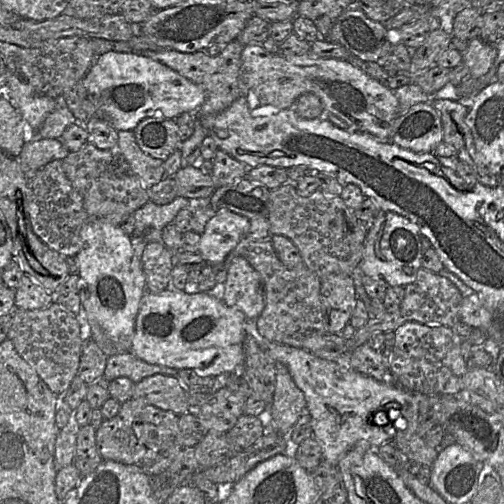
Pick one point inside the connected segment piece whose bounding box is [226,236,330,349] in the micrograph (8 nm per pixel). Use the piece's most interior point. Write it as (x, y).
(293, 314)

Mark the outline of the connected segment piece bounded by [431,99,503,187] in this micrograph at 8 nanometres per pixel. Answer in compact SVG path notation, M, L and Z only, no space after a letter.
M431 99L438 111L443 128L443 142L452 146L459 161L470 166L477 181L487 187L496 187L503 177L497 176L479 161L470 129L466 124L468 109L458 101Z

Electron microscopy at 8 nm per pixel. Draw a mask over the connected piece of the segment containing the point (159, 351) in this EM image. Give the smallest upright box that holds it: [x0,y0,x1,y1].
[130,288,247,377]

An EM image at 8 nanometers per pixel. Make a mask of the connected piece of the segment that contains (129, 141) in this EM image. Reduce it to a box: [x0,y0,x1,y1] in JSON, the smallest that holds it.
[116,131,165,189]

